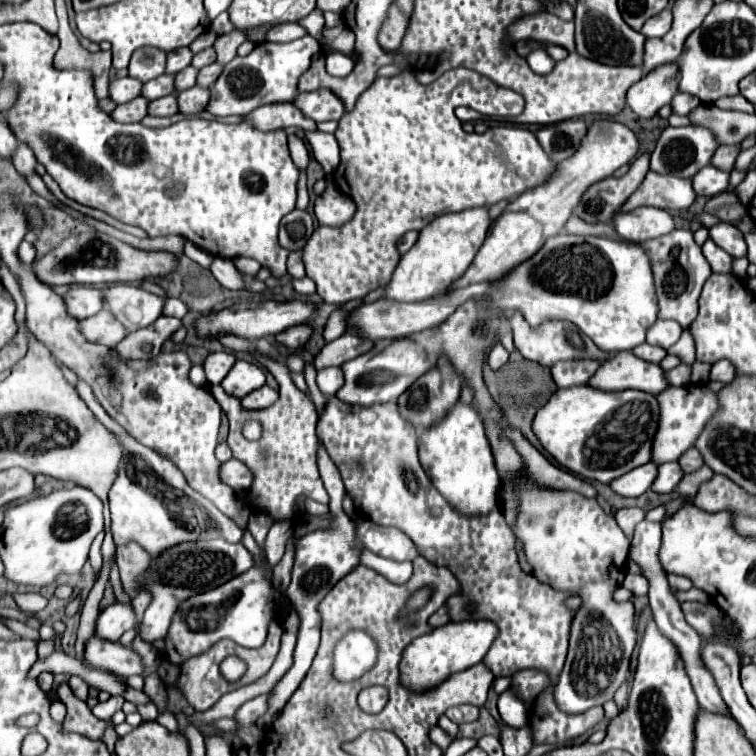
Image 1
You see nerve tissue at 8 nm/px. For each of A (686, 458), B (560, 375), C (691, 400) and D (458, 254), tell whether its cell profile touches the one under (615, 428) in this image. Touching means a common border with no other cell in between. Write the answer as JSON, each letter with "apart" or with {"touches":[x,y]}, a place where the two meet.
{"A":"apart","B":{"touches":[573,385]},"C":{"touches":[656,428]},"D":"apart"}

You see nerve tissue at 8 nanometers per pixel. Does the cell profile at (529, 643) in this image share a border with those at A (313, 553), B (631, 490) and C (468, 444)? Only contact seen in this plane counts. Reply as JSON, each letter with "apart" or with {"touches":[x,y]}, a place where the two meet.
{"A":{"touches":[335,466]},"B":"apart","C":{"touches":[439,491]}}

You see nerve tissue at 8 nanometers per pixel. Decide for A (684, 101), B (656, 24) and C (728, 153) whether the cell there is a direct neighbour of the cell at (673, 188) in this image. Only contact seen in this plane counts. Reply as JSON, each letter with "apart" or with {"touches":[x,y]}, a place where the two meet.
{"A":"apart","B":"apart","C":"apart"}

